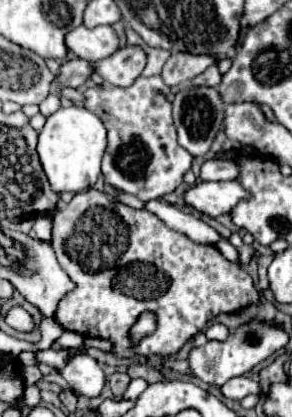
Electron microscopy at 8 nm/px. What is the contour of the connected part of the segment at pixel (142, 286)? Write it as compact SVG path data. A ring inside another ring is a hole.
M94 188L76 194L66 208L56 210L52 216L52 246L56 250L60 266L68 272L68 276L76 282L76 290L66 294L60 300L58 312L54 320L64 330L74 330L82 336L108 338L116 344L116 350L122 356L172 356L176 354L192 336L200 334L204 326L218 314L234 314L248 306L260 304L260 294L254 288L248 272L240 268L240 264L228 262L220 250L212 244L196 244L186 234L168 228L156 214L148 210L134 210L120 204L114 196L106 192L98 192ZM144 310L152 310L158 314L160 324L158 330L140 342L136 348L122 346L122 336L128 332L132 322Z

